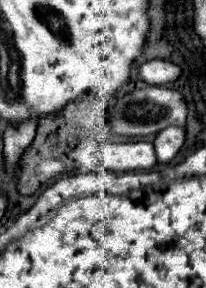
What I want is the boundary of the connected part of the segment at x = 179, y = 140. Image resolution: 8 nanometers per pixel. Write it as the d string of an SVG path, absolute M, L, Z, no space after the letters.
M168 127L160 131L154 139L154 151L158 163L168 163L182 147L184 143L184 129L180 127Z

